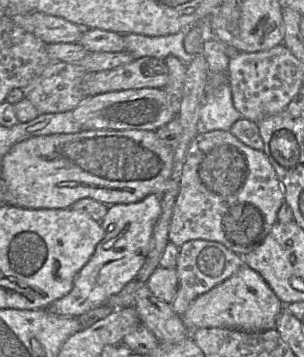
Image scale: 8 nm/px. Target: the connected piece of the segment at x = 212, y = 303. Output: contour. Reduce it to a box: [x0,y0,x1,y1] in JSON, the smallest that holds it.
[181,264,285,332]

